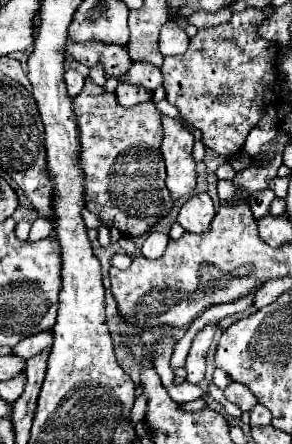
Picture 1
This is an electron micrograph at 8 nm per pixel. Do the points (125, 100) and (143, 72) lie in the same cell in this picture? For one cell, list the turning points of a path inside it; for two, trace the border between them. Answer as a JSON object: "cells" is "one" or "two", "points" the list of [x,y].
{"cells":"two","points":[[117,87],[119,87],[119,85],[136,85],[143,86],[147,89],[153,90]]}

